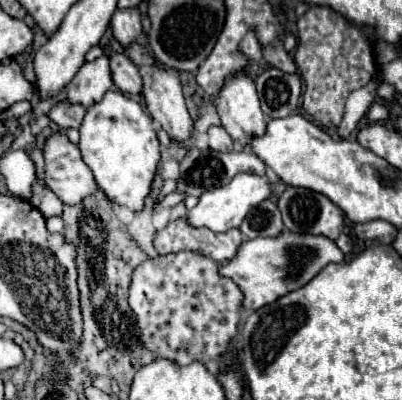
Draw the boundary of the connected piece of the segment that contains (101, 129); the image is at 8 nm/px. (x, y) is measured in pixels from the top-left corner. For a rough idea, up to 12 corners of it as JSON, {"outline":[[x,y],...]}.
{"outline":[[122,91],[86,109],[80,153],[110,201],[144,207],[160,159]]}

